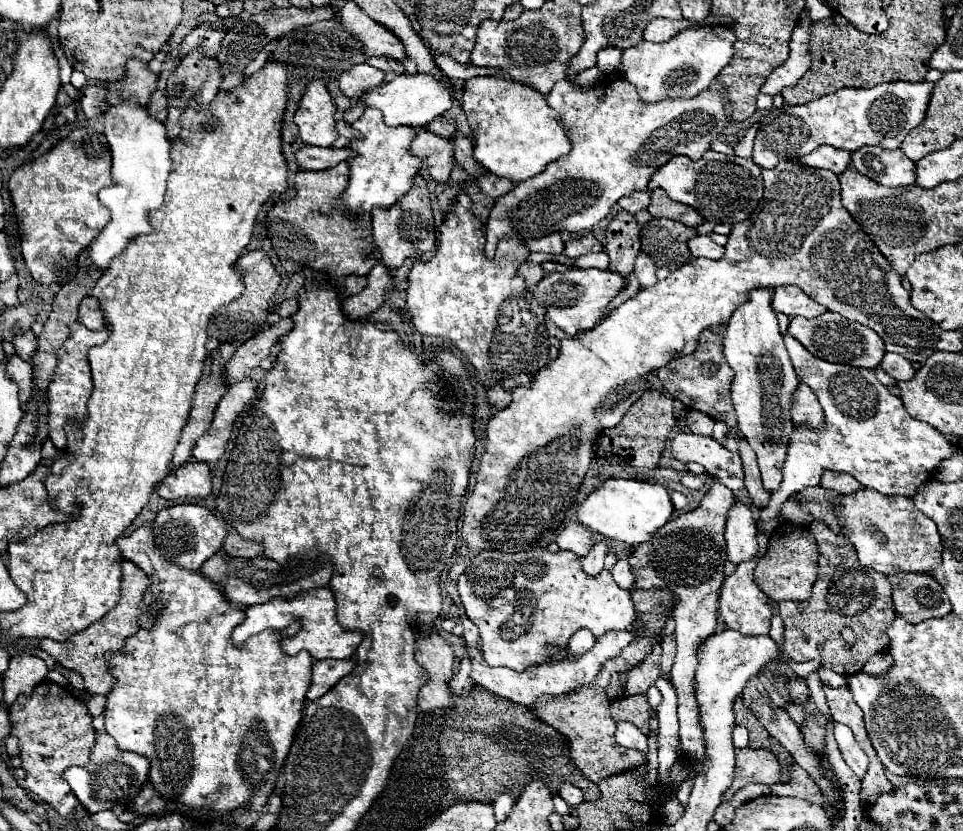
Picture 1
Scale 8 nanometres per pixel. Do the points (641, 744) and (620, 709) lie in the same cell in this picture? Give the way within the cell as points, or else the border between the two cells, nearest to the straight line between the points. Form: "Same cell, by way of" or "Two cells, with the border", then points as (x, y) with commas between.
Two cells, with the border (617, 723), (624, 721), (631, 722), (631, 724), (638, 726), (639, 729), (648, 737)

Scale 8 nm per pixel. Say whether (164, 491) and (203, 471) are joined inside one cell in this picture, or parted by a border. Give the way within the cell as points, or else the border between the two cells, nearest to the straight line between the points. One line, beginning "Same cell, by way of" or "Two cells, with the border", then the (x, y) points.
Same cell, by way of (170, 496)

